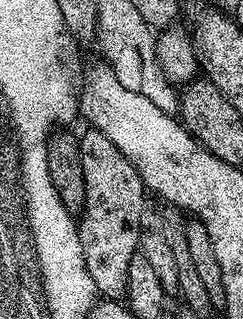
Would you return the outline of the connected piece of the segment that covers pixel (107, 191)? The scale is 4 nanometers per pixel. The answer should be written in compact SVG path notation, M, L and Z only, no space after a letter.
M88 130L79 141L86 196L84 210L78 216L78 231L86 270L97 286L116 284L117 289L123 290L128 281L130 258L137 255L139 248L136 247L142 244L140 223L146 211L146 189L138 170L134 170L126 154L106 134Z

